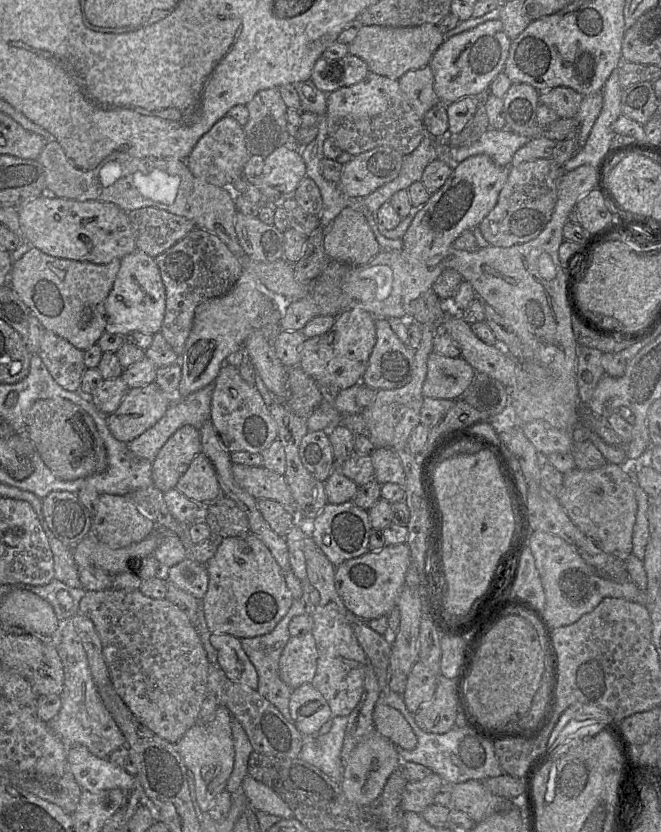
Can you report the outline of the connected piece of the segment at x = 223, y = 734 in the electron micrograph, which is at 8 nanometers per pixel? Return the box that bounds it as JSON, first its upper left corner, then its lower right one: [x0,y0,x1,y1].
[174,706,235,813]

